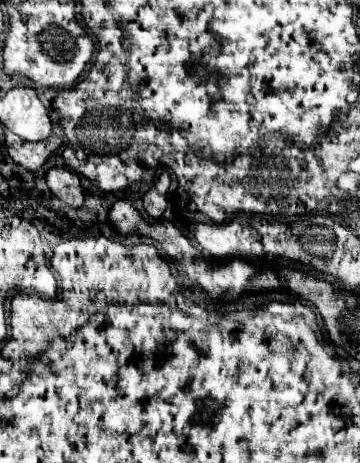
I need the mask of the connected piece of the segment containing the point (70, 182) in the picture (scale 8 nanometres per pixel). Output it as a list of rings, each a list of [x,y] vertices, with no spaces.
[[[54,166],[46,172],[48,188],[54,196],[58,196],[62,202],[66,202],[72,208],[80,208],[84,202],[84,192],[80,184],[80,176],[68,168]]]

